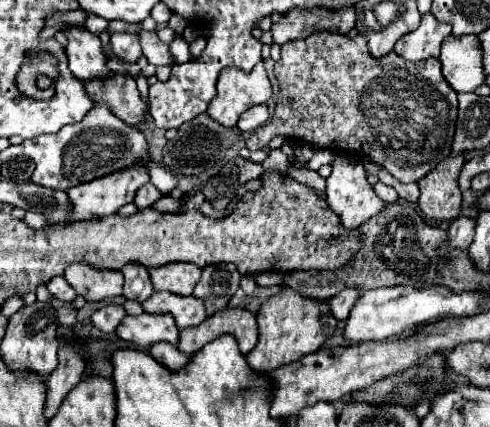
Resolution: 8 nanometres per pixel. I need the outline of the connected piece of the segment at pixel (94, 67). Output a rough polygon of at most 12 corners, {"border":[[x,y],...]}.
{"border":[[68,24],[70,72],[88,80],[110,74],[96,34]]}

